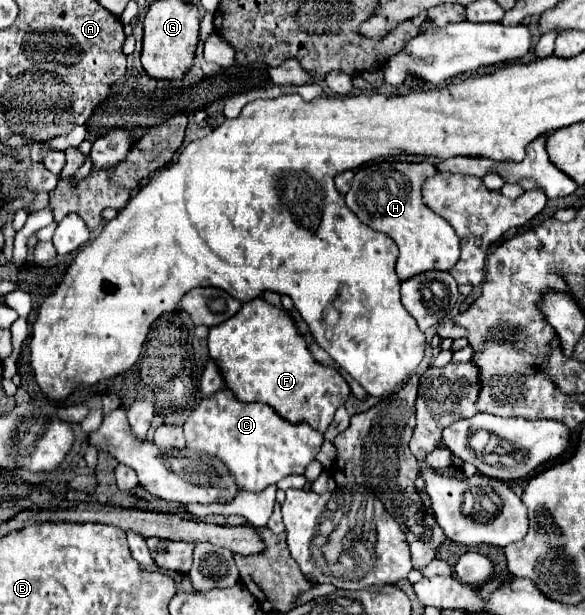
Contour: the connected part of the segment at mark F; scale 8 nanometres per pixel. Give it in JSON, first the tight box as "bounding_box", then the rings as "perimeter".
{"bounding_box":[207,298,351,434],"perimeter":[[[263,298],[245,302],[233,318],[209,328],[207,348],[225,386],[237,400],[267,404],[283,420],[291,424],[305,422],[321,434],[329,428],[335,410],[343,406],[351,394],[347,382],[335,368],[321,366],[313,360],[293,318]]]}

